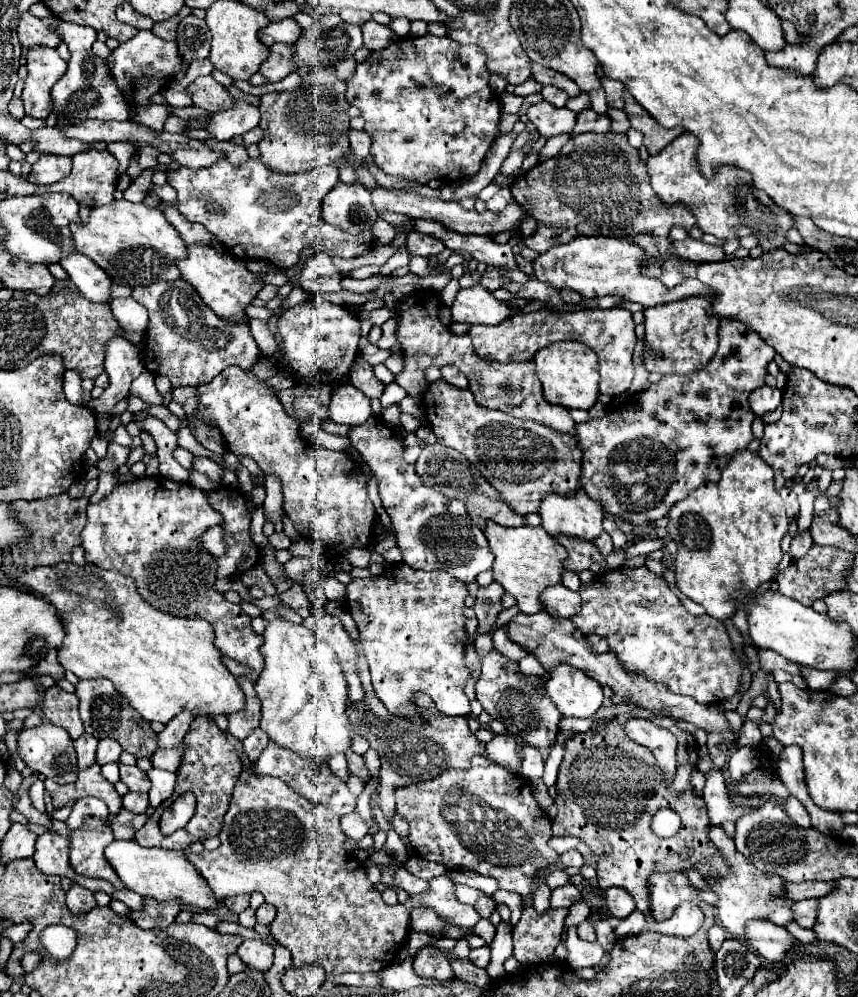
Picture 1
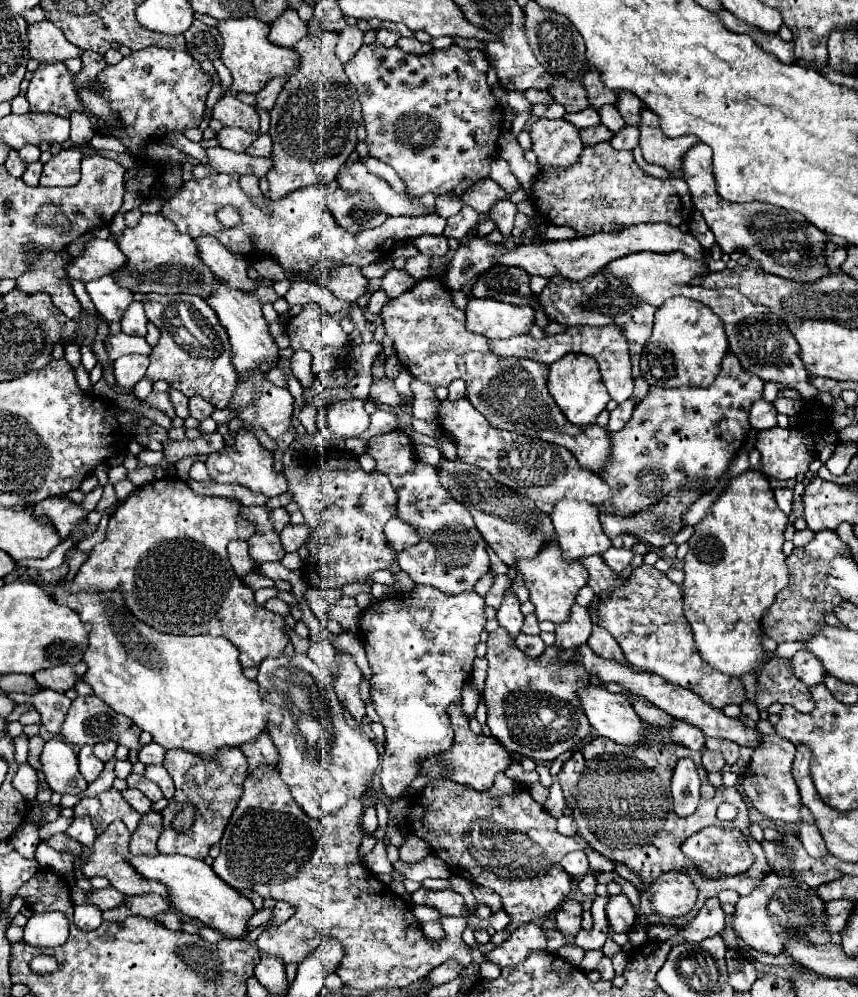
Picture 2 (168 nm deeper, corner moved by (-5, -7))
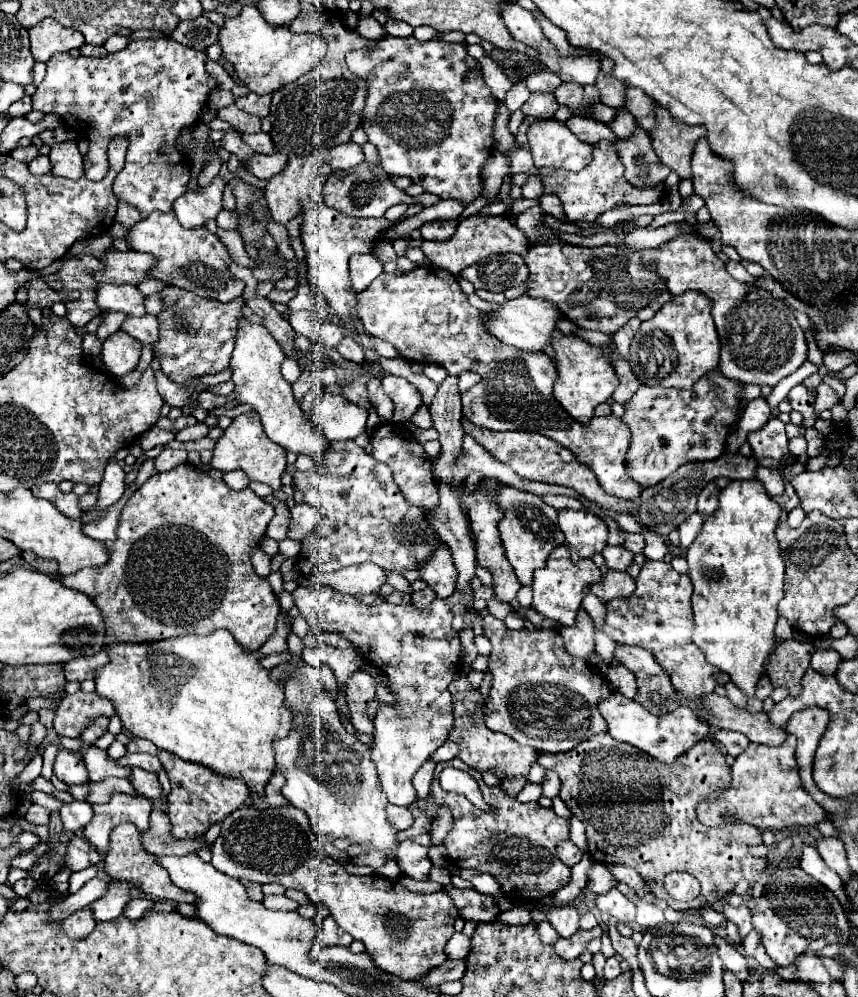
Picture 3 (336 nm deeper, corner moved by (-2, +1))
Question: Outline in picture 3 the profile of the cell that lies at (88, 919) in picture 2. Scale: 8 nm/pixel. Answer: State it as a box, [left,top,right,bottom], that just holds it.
[62,908,96,940]

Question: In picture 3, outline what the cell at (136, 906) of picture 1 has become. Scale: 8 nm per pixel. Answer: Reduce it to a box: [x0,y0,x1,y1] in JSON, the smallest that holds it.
[50,878,108,920]

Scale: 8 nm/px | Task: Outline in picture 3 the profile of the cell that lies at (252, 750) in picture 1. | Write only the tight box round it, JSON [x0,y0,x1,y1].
[210,802,458,980]

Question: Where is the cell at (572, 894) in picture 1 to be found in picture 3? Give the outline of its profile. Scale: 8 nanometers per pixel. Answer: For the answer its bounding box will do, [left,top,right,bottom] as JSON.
[546,906,580,938]

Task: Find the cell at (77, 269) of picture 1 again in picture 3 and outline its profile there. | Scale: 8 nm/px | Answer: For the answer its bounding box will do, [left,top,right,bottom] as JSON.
[96,284,144,316]

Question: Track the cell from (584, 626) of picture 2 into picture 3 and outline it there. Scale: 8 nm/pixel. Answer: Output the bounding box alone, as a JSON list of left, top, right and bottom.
[560,608,596,660]

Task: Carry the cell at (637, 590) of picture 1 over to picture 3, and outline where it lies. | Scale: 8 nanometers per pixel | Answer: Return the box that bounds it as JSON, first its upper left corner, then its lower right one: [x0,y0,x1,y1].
[602,560,730,700]

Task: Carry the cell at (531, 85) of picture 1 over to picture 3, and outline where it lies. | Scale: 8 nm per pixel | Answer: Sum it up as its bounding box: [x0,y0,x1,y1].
[526,72,562,92]

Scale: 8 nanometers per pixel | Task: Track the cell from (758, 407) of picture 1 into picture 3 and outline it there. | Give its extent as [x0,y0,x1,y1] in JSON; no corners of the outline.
[738,398,770,432]

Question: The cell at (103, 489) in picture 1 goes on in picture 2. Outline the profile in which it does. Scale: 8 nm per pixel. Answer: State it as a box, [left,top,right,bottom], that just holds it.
[23,486,103,538]

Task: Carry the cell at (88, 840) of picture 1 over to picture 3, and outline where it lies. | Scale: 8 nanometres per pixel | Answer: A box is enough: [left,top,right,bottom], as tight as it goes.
[104,822,192,902]

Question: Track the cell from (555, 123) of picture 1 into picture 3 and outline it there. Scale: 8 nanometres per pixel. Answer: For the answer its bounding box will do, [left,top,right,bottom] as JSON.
[528,120,592,172]

